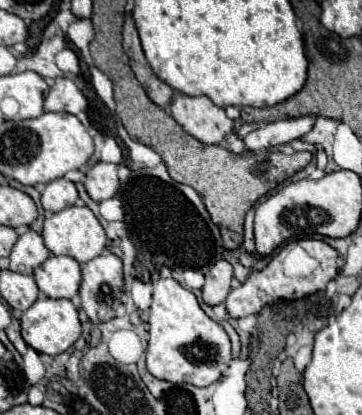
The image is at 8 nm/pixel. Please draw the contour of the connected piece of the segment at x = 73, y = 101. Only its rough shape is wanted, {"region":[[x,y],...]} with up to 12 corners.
{"region":[[57,78],[45,98],[45,112],[77,116],[87,98],[69,78]]}

